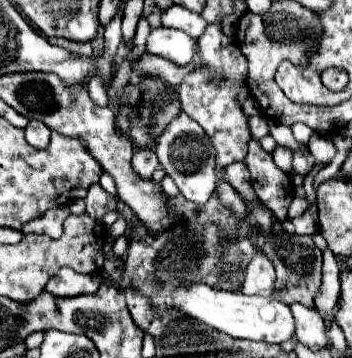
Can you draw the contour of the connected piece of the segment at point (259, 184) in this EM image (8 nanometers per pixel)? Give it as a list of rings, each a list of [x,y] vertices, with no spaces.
[[[250,140],[248,146],[250,148],[244,158],[244,164],[250,170],[252,186],[264,206],[272,210],[274,216],[282,222],[286,220],[288,206],[294,198],[294,184],[290,176],[274,164],[272,154],[268,154],[258,140]]]

